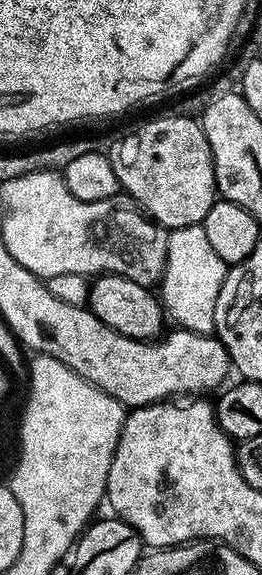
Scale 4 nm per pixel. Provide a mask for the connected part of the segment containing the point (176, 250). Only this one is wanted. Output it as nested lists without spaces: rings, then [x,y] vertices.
[[[204,228],[175,229],[169,237],[167,247],[167,259],[165,260],[165,274],[161,276],[160,286],[165,286],[165,296],[160,296],[160,302],[164,312],[169,313],[177,320],[176,324],[183,329],[189,329],[193,333],[206,335],[213,333],[213,302],[219,299],[219,291],[225,282],[227,266],[219,255],[211,251],[211,247],[205,243]]]

